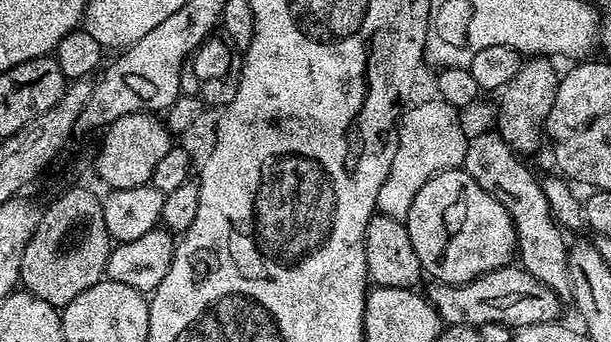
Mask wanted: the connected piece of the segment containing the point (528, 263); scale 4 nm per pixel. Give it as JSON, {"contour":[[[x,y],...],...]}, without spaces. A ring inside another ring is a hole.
{"contour":[[[490,128],[483,134],[478,134],[469,139],[466,144],[466,155],[462,161],[461,169],[465,170],[484,192],[488,192],[512,216],[512,224],[516,232],[518,248],[517,261],[523,270],[527,270],[536,280],[548,284],[560,296],[570,294],[570,265],[568,264],[567,235],[563,227],[552,216],[552,208],[542,187],[540,178],[537,178],[523,159],[514,153],[514,149],[503,140],[497,129]],[[563,234],[563,235],[562,235]]]}

